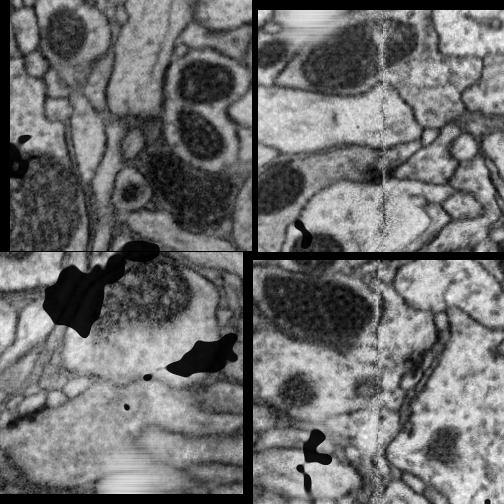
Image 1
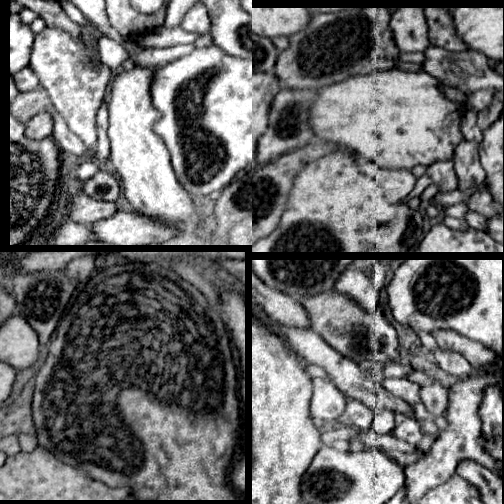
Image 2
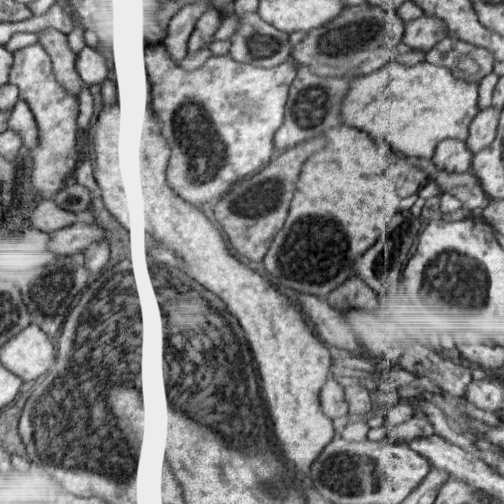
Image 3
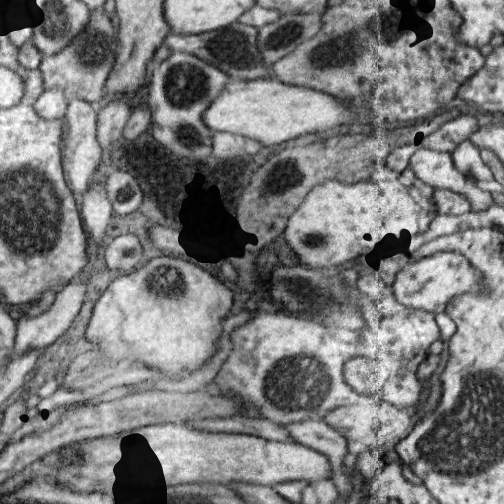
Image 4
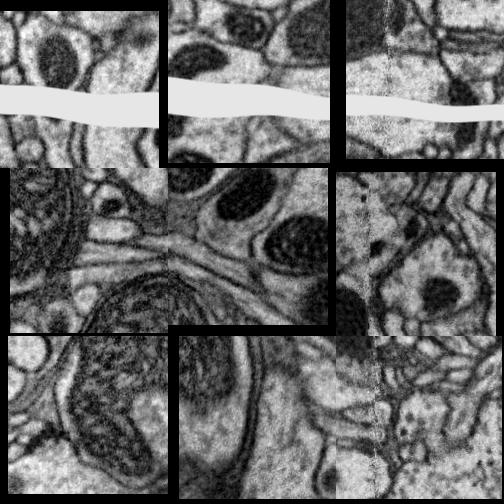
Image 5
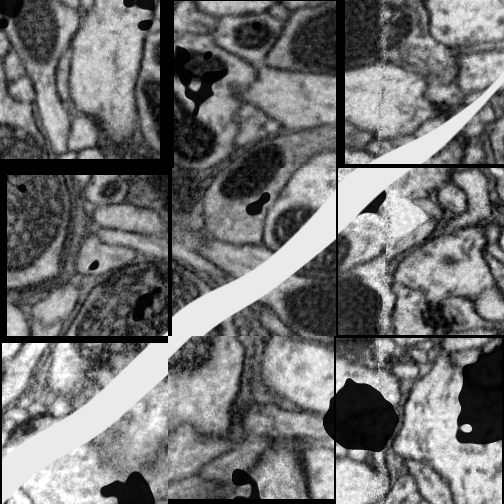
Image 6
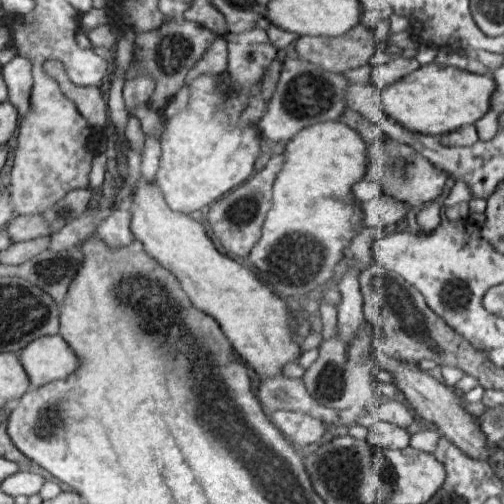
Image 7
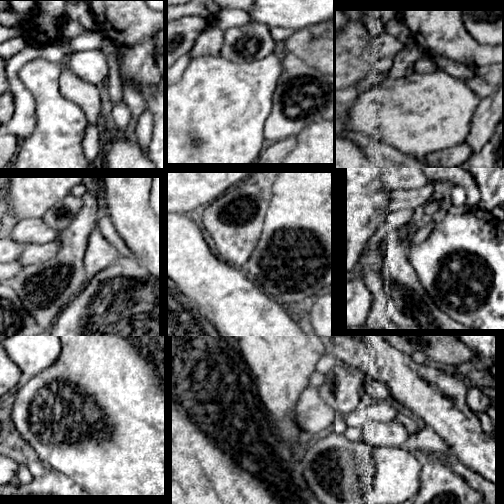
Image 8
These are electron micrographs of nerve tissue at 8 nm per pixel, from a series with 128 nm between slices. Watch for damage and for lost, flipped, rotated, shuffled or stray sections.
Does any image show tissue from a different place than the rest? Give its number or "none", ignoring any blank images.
none

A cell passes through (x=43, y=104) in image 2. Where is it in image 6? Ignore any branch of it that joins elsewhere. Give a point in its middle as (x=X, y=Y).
(x=13, y=67)

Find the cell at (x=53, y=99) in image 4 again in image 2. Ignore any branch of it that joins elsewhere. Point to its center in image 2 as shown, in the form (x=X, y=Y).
(x=41, y=126)

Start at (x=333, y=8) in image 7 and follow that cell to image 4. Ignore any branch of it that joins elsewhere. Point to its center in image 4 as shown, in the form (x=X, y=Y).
(x=203, y=10)

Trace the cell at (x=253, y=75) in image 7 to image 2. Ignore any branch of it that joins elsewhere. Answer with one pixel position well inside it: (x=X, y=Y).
(x=243, y=36)

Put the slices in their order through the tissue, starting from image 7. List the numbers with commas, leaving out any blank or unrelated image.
7, 8, 3, 2, 5, 6, 1, 4

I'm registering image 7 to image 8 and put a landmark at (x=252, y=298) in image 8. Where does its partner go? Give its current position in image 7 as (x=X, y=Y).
(x=258, y=293)

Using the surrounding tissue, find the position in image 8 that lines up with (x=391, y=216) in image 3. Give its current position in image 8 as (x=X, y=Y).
(x=394, y=209)

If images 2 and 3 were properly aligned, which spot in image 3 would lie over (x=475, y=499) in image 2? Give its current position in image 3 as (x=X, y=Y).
(x=492, y=489)

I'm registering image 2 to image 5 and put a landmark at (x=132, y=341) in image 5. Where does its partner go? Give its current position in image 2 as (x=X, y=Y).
(x=117, y=334)

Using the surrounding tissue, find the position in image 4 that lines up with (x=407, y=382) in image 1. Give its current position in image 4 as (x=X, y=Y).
(x=407, y=374)

